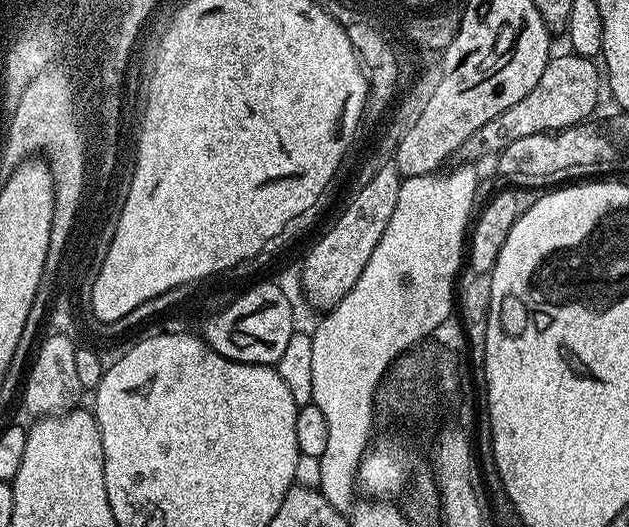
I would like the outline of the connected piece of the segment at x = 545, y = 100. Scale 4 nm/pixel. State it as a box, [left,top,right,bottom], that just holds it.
[465,51,600,153]

